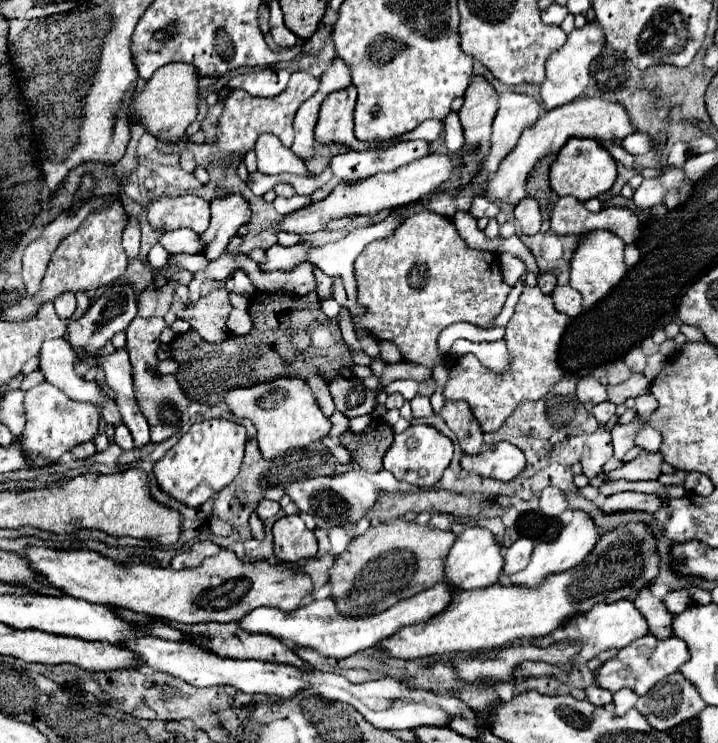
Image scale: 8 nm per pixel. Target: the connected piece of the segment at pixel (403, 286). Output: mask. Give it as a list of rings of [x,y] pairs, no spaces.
[[[419,212],[407,218],[391,236],[371,242],[355,260],[357,272],[357,302],[367,308],[367,316],[357,318],[355,326],[365,328],[377,340],[391,340],[401,350],[407,362],[417,362],[427,368],[441,362],[437,352],[437,336],[443,328],[455,322],[469,322],[489,328],[491,320],[501,312],[511,286],[503,280],[493,252],[475,250],[457,234],[453,222],[435,212]]]

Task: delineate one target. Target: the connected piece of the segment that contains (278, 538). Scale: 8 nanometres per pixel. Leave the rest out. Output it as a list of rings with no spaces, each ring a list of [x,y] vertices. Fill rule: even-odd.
[[[299,514],[281,516],[273,524],[275,556],[281,562],[295,564],[301,558],[313,558],[317,554],[317,540],[313,530],[305,526]]]

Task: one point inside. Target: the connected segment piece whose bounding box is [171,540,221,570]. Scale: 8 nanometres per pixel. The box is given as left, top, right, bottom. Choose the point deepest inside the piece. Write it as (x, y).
(198, 552)

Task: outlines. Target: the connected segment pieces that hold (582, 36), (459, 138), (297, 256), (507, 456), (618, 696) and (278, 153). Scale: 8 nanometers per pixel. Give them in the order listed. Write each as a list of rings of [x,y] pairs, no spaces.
[[[587,22],[583,28],[575,28],[567,36],[567,42],[563,44],[563,48],[553,52],[545,66],[547,76],[545,76],[545,82],[541,84],[541,100],[543,100],[545,110],[553,110],[557,106],[563,106],[563,104],[583,96],[583,92],[589,84],[591,62],[603,52],[605,46],[607,46],[607,40],[603,36],[603,28],[599,28],[597,22]]]
[[[451,112],[443,120],[443,134],[445,134],[445,142],[447,142],[449,152],[457,152],[463,146],[463,126],[461,126],[457,112]]]
[[[299,242],[295,246],[271,246],[267,250],[267,262],[261,266],[263,270],[293,270],[299,264],[307,262],[307,256],[311,252],[311,242]]]
[[[497,442],[489,446],[489,450],[479,454],[463,454],[461,468],[483,476],[483,478],[495,478],[509,482],[511,478],[519,476],[525,468],[525,456],[523,452],[509,444],[509,442]]]
[[[623,688],[623,690],[615,692],[615,694],[613,694],[613,704],[615,704],[615,708],[617,708],[617,716],[625,716],[625,714],[635,706],[637,698],[639,698],[639,696],[637,696],[633,690],[629,690],[629,688]]]
[[[263,134],[259,136],[254,148],[257,159],[257,170],[261,174],[279,174],[279,172],[289,172],[289,174],[299,174],[299,176],[315,176],[299,156],[293,154],[291,148],[285,148],[281,140],[273,134]]]

